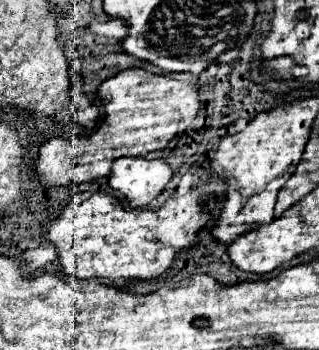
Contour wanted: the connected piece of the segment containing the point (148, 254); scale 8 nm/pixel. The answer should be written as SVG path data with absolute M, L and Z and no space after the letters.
M95 192L89 200L81 204L67 206L57 220L51 222L47 238L59 252L59 262L63 270L73 276L75 280L87 280L87 278L125 278L125 280L151 280L161 276L171 262L175 260L175 254L181 248L189 248L195 242L193 226L189 228L189 216L185 216L185 202L197 204L197 198L175 198L171 196L159 210L155 212L141 212L137 210L135 216L131 216L131 208L123 208L123 205L113 196Z

